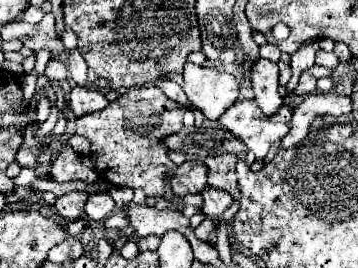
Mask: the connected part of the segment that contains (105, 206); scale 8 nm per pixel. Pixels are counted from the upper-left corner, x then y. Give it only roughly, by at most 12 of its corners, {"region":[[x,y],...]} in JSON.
{"region":[[91,193],[85,213],[93,221],[109,217],[115,201],[109,193]]}

